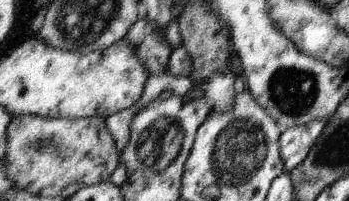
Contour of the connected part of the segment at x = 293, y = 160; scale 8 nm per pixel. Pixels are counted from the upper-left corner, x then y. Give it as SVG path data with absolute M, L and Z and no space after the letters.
M319 119L309 125L297 125L282 131L281 155L286 168L284 172L290 173L297 165L305 161L309 149L315 145L325 129L328 120Z

